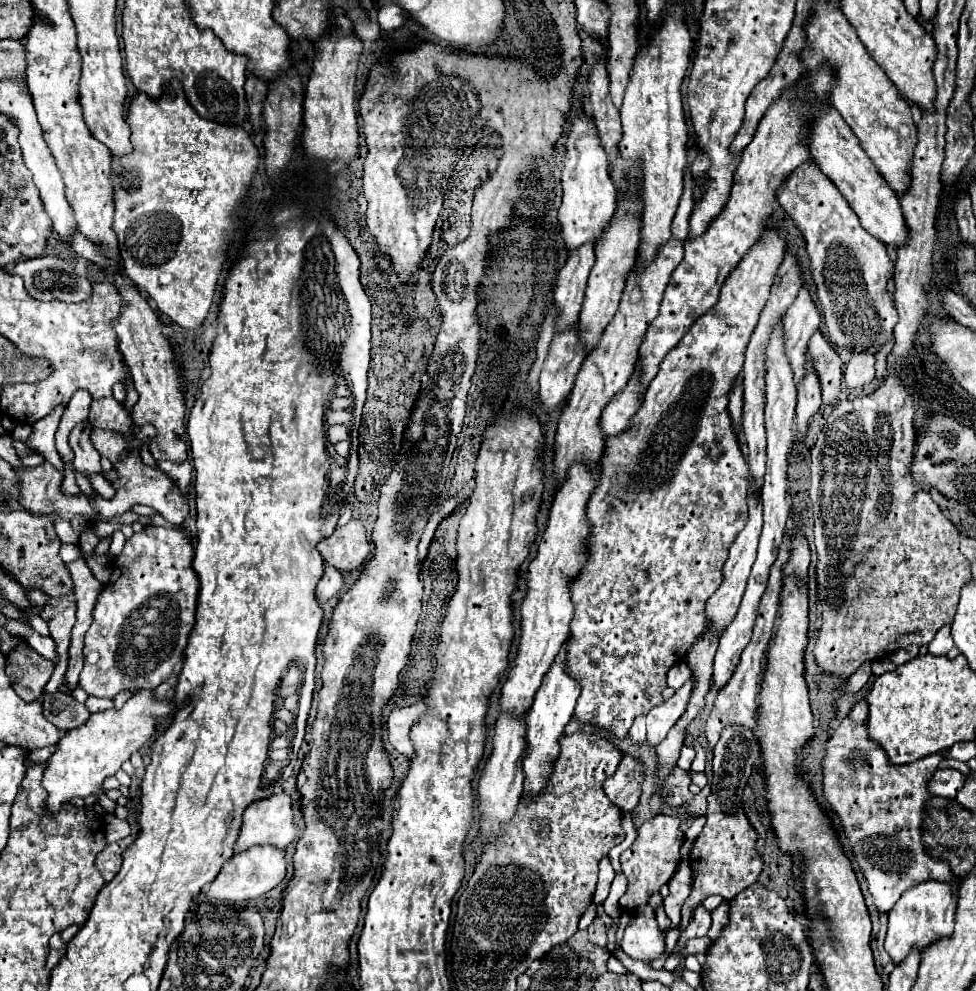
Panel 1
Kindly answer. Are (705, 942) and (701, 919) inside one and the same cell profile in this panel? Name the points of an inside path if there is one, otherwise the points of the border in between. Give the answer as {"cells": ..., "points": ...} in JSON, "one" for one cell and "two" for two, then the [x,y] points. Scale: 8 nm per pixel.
{"cells":"two","points":[[679,956],[681,950],[685,947],[685,944],[688,940],[693,938],[704,937],[707,935]]}

